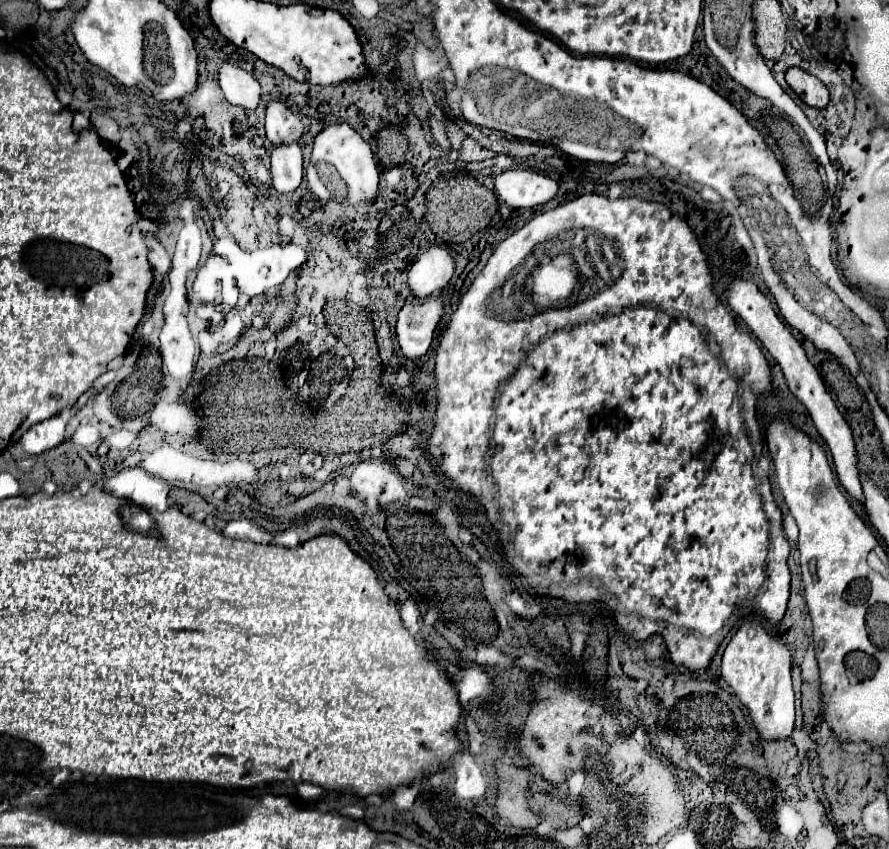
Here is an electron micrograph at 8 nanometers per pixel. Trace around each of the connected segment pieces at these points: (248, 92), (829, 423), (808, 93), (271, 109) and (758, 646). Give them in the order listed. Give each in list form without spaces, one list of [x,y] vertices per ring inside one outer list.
[[[222,62],[218,66],[218,84],[230,104],[242,106],[246,110],[254,110],[258,106],[260,84],[250,72],[230,62]]]
[[[730,276],[728,288],[724,292],[724,300],[746,322],[746,326],[764,344],[764,348],[770,352],[770,356],[780,364],[790,392],[808,408],[808,412],[810,412],[810,416],[812,416],[812,420],[814,420],[820,436],[828,444],[828,448],[832,452],[832,458],[834,458],[834,464],[836,464],[836,474],[838,474],[840,484],[856,500],[862,502],[862,486],[860,486],[858,470],[856,470],[856,462],[854,462],[854,442],[852,442],[850,426],[846,424],[844,416],[840,414],[840,410],[832,402],[832,398],[830,398],[830,394],[828,394],[828,390],[826,390],[826,386],[824,386],[818,370],[806,358],[806,352],[800,346],[800,342],[792,336],[792,332],[788,330],[788,326],[776,316],[772,302],[758,290],[758,286],[752,280],[746,280],[746,278],[740,278],[740,276]]]
[[[788,68],[786,72],[788,86],[812,108],[824,108],[828,104],[828,88],[812,74],[804,72],[802,68]]]
[[[268,100],[266,102],[266,136],[274,146],[286,144],[286,142],[300,142],[304,124],[294,116],[282,102]]]
[[[758,618],[744,622],[730,638],[722,656],[722,678],[748,708],[754,726],[766,740],[790,736],[794,728],[794,692],[792,692],[792,652],[780,636],[772,636]]]

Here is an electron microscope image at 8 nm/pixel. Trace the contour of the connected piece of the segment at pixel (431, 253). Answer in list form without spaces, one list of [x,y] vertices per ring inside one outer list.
[[[430,246],[410,268],[408,286],[414,296],[424,298],[436,290],[446,288],[454,276],[456,260],[444,246]]]

